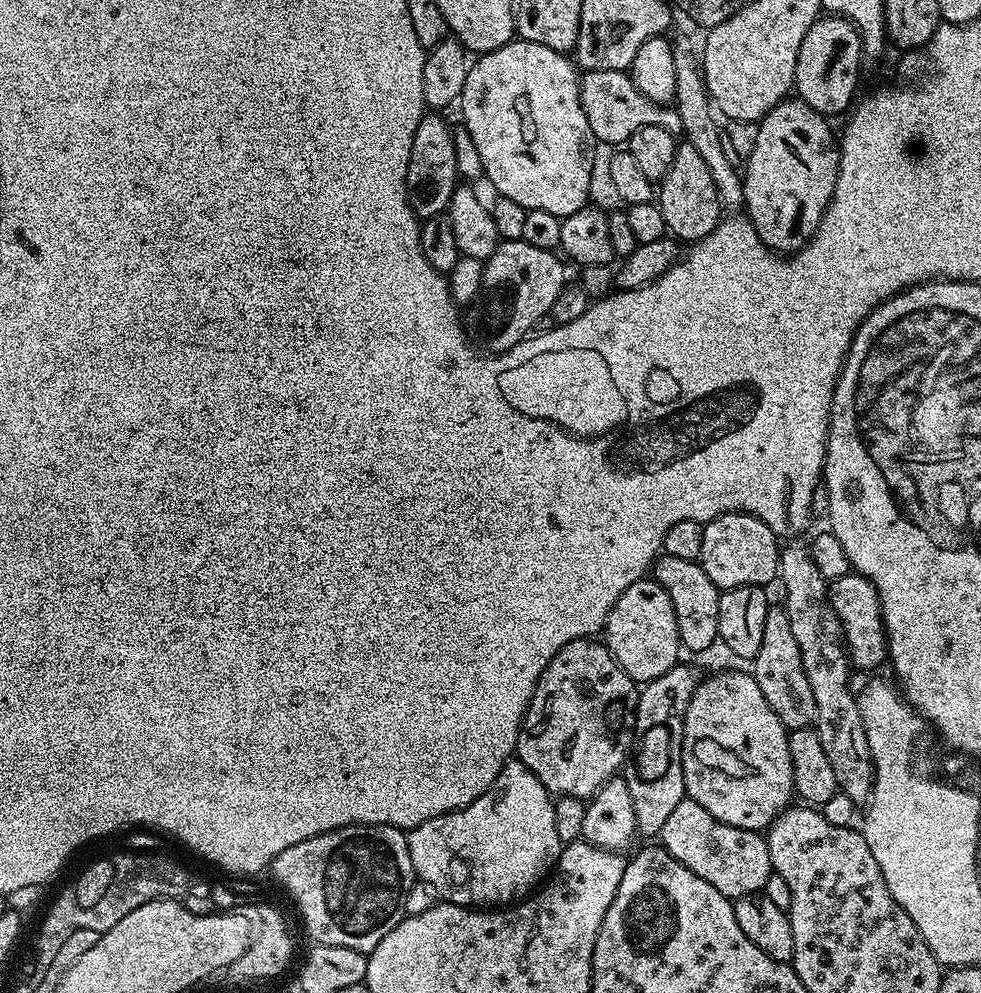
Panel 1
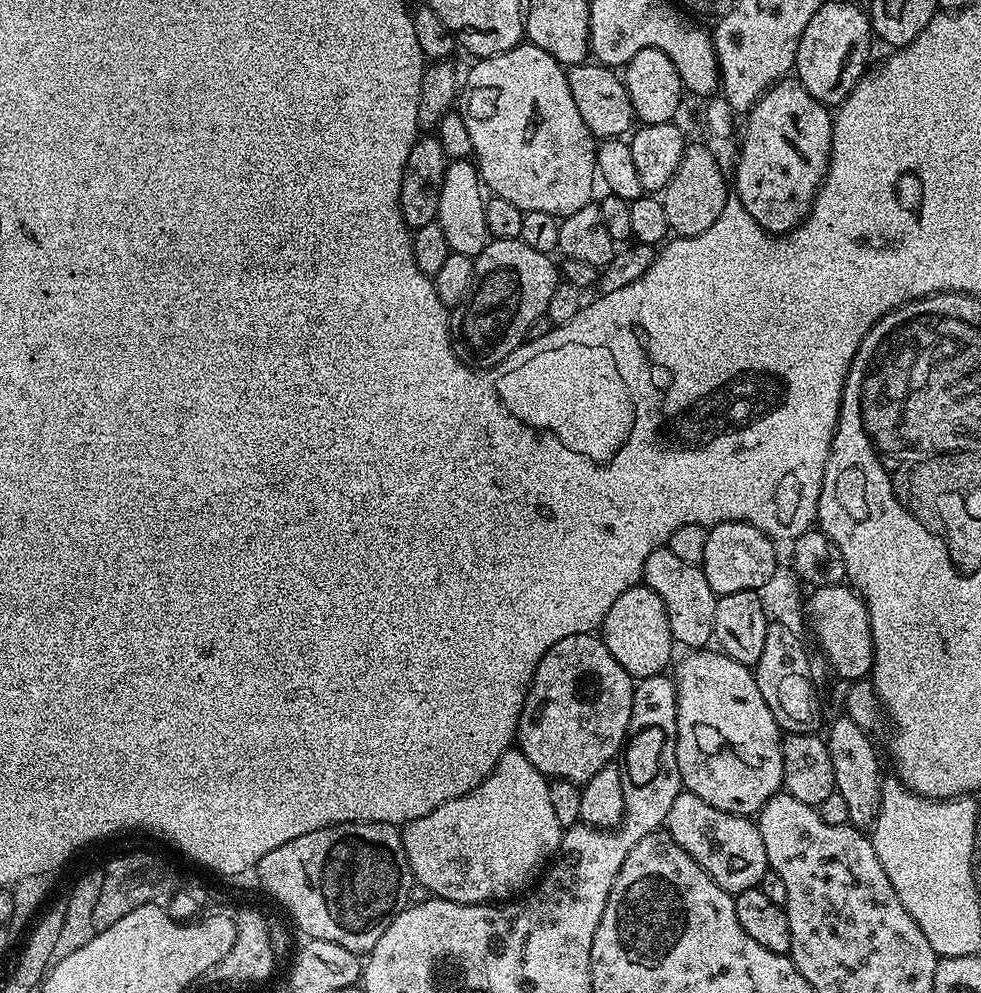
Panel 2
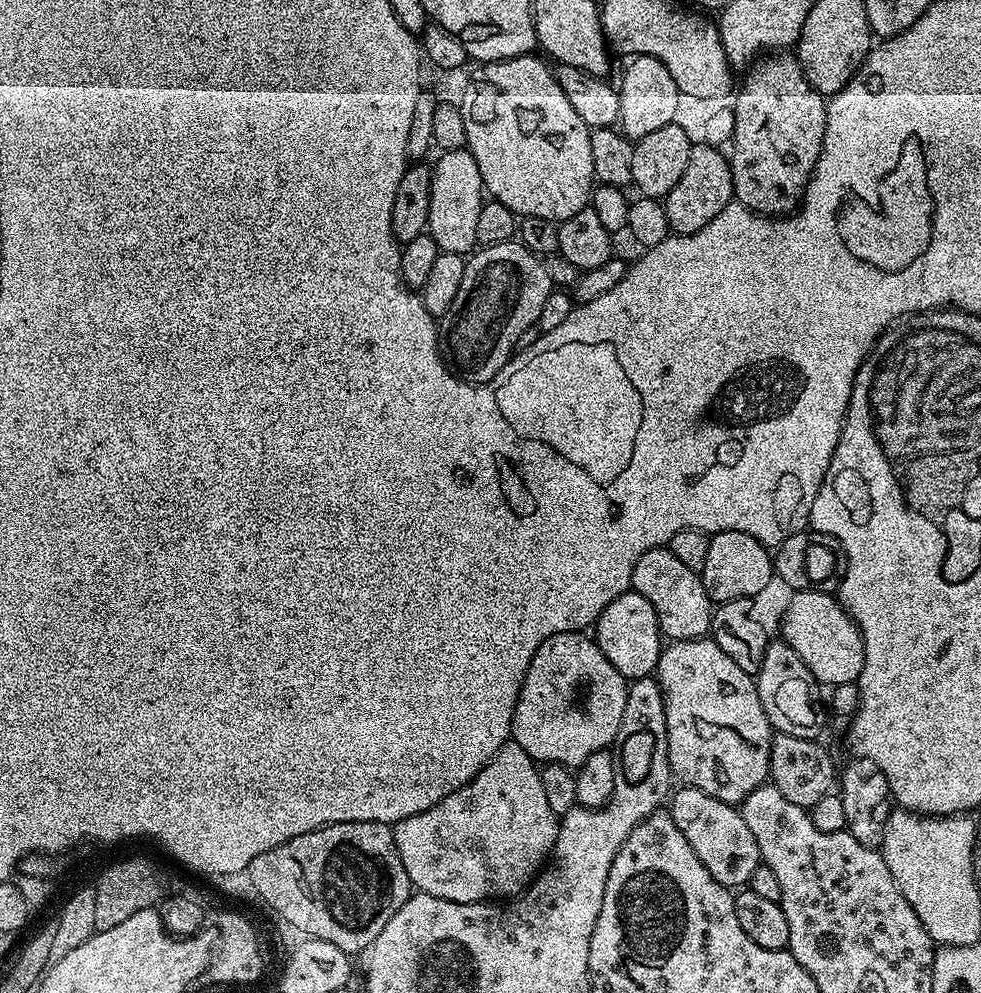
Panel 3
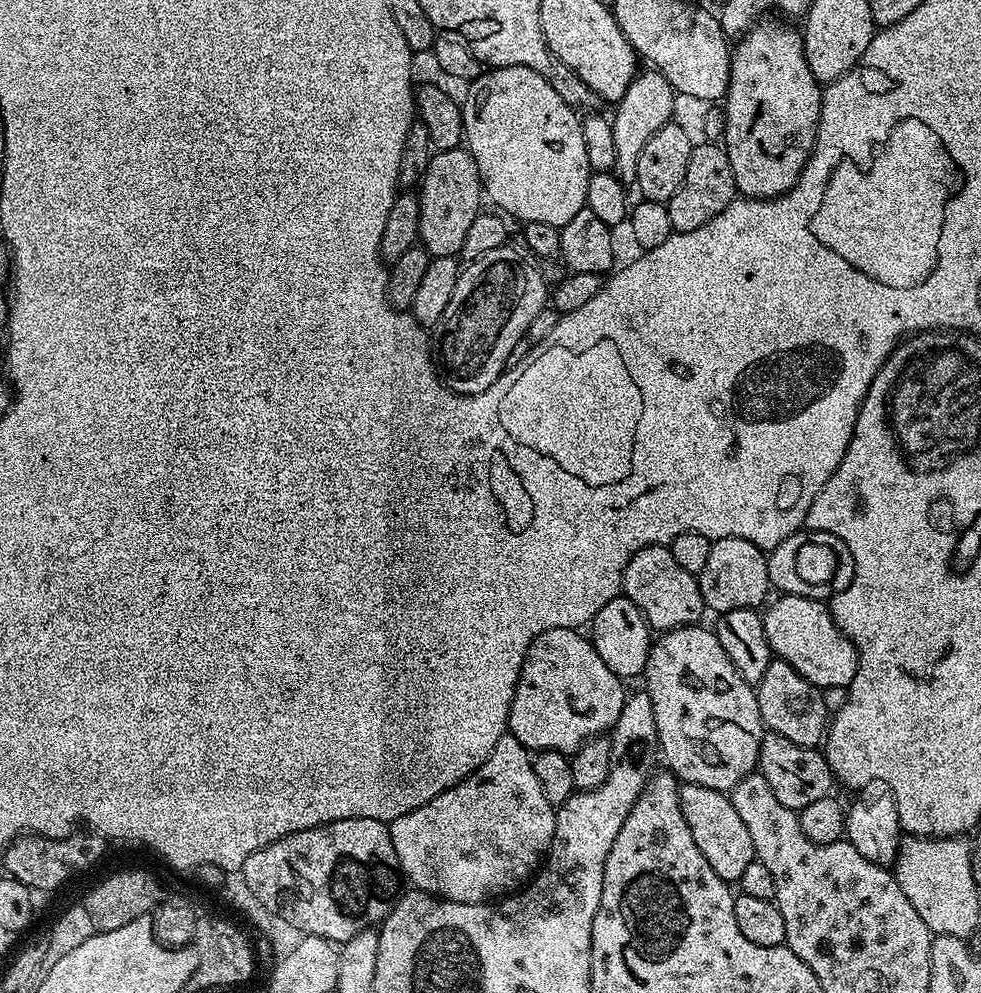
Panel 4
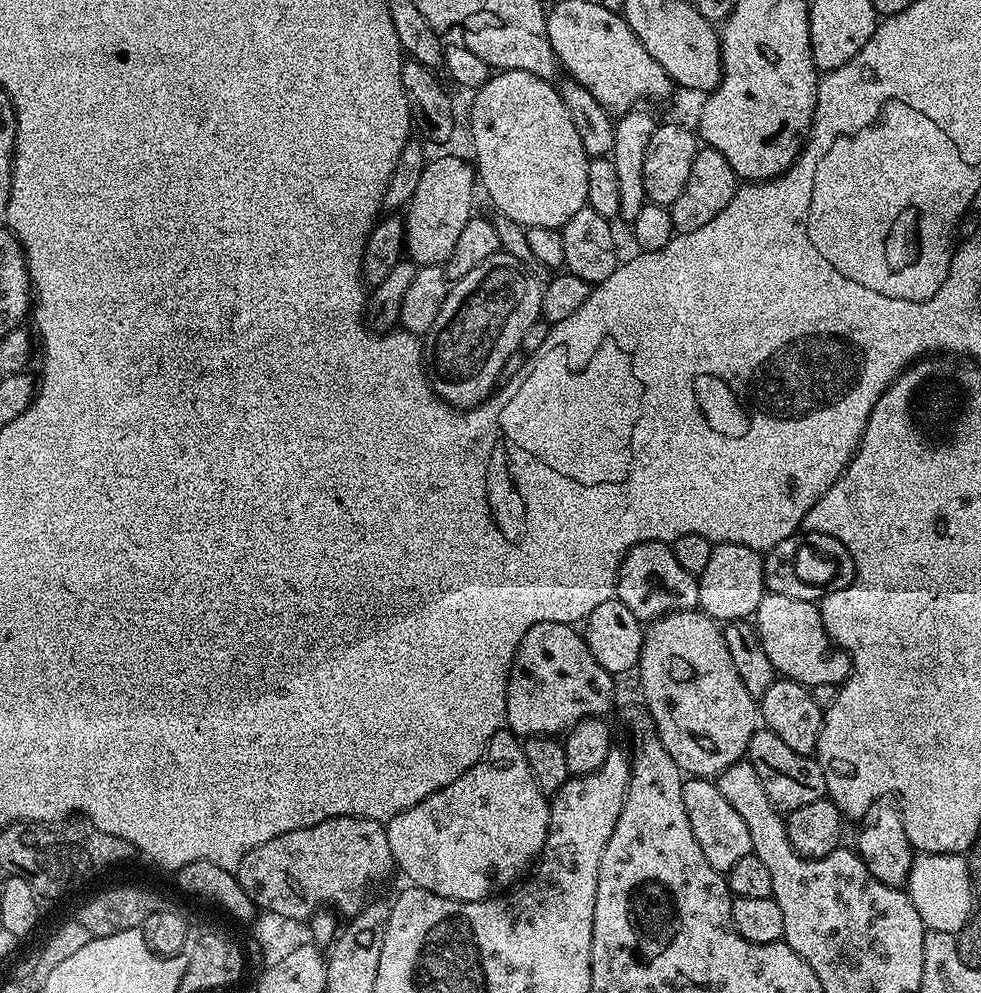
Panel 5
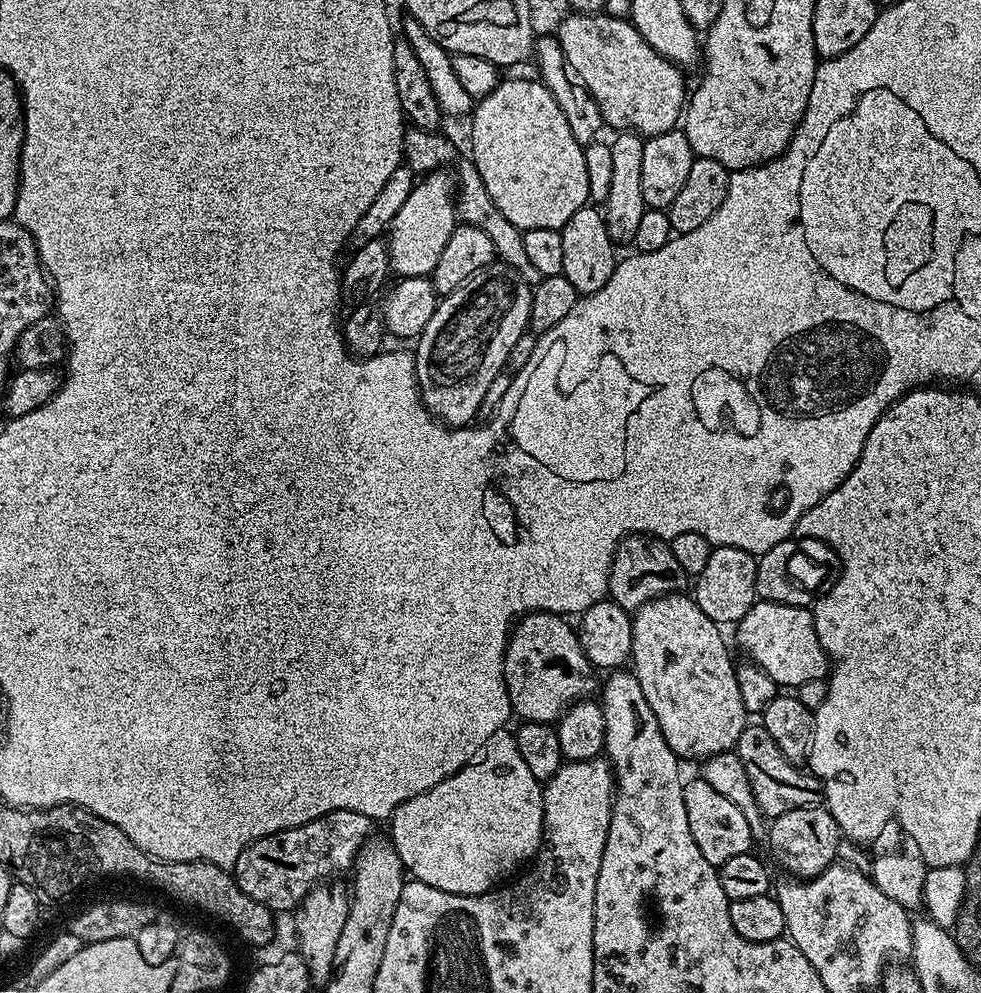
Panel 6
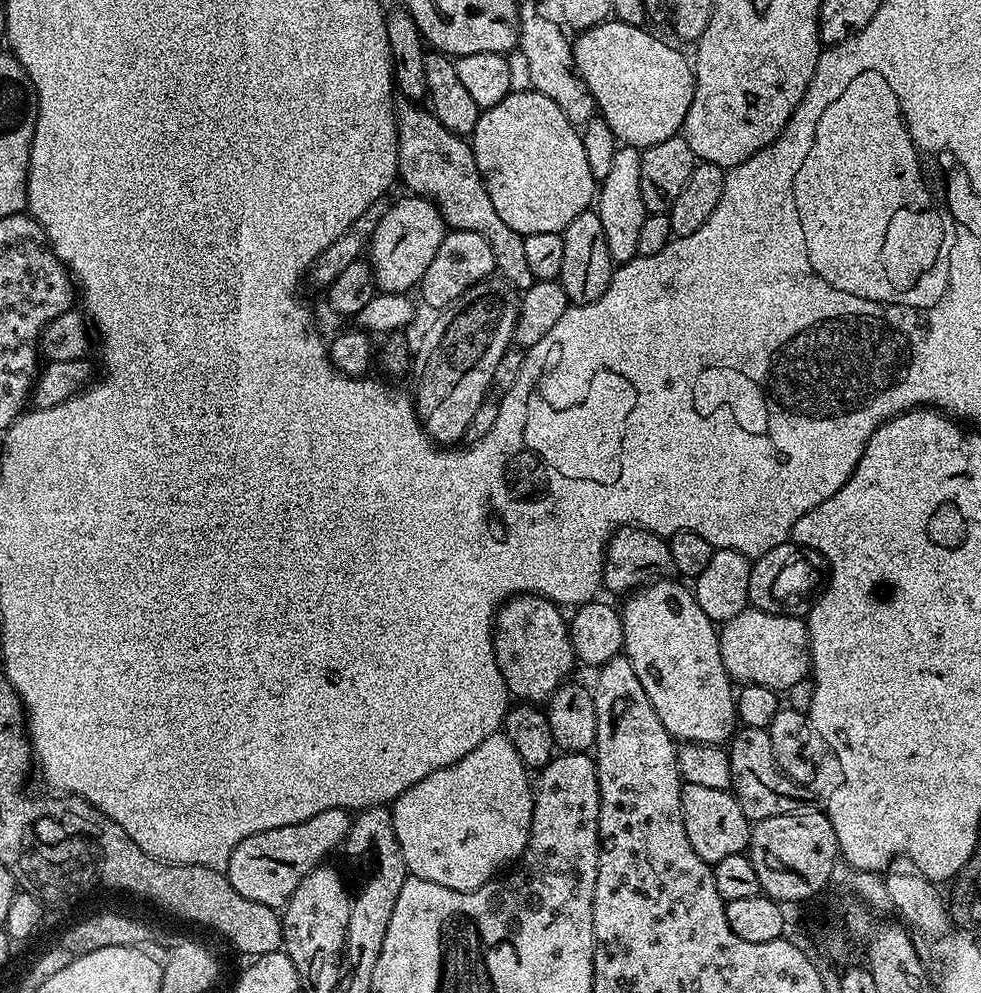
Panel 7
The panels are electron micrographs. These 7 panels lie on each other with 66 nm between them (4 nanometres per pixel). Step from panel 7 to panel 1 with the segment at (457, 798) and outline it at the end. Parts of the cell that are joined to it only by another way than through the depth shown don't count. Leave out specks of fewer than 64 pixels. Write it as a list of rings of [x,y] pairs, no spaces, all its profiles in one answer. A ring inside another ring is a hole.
[[[509,759],[491,788],[474,802],[455,812],[443,812],[441,816],[430,818],[407,833],[412,871],[447,903],[465,906],[511,905],[527,897],[560,858],[562,845],[554,826],[555,813],[553,793],[520,759]]]

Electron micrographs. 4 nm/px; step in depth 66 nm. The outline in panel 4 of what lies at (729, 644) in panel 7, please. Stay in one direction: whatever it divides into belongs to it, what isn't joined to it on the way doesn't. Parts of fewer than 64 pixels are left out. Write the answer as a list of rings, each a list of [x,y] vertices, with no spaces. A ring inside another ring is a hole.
[[[779,595],[777,599],[776,601],[773,599],[767,605],[768,613],[764,612],[762,616],[766,642],[769,643],[773,657],[790,662],[790,666],[794,666],[794,670],[798,670],[798,674],[806,678],[806,682],[810,682],[815,688],[832,686],[847,688],[850,682],[854,682],[854,674],[858,674],[858,650],[850,642],[850,638],[846,638],[838,630],[831,607],[825,601],[806,597]]]

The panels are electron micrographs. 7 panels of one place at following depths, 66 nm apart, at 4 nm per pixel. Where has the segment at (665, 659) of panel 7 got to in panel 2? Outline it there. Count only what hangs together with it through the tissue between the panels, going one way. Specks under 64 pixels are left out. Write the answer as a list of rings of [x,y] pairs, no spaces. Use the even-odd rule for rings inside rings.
[[[692,650],[687,653],[688,657],[677,663],[674,683],[676,686],[676,753],[678,754],[678,770],[680,771],[681,785],[687,791],[702,798],[720,811],[729,812],[731,815],[751,817],[759,813],[764,805],[775,792],[781,791],[784,782],[784,771],[782,770],[782,729],[778,722],[774,722],[774,714],[770,714],[770,706],[766,706],[766,698],[762,698],[762,690],[758,690],[753,669],[746,664],[739,664],[734,658],[725,656],[720,650]]]

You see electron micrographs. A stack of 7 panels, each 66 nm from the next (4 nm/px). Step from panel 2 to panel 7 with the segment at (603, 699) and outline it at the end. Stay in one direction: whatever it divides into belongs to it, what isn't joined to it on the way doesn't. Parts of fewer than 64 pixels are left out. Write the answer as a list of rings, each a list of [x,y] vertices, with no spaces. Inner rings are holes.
[[[527,594],[523,596],[513,596],[512,599],[504,601],[503,604],[500,605],[499,612],[496,613],[494,617],[494,631],[492,633],[492,645],[494,646],[494,658],[498,662],[498,670],[502,674],[502,678],[506,682],[506,686],[508,687],[509,693],[517,701],[520,702],[544,702],[547,701],[548,697],[552,695],[553,692],[556,691],[557,688],[560,687],[561,684],[565,683],[569,679],[568,676],[572,672],[572,664],[575,665],[577,663],[576,655],[574,654],[574,650],[572,649],[572,638],[570,635],[570,624],[566,619],[566,616],[563,616],[561,609],[555,604],[552,600],[547,600],[545,596],[529,596]]]

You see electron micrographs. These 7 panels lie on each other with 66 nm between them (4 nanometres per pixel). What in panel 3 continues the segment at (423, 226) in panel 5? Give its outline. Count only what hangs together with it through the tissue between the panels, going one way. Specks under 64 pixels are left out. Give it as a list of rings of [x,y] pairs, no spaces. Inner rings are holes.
[[[467,147],[441,151],[439,155],[436,164],[431,165],[432,189],[427,235],[434,238],[441,252],[468,254],[477,247],[478,214],[482,214],[482,206],[486,203],[482,174],[478,174],[478,162],[474,162]]]

